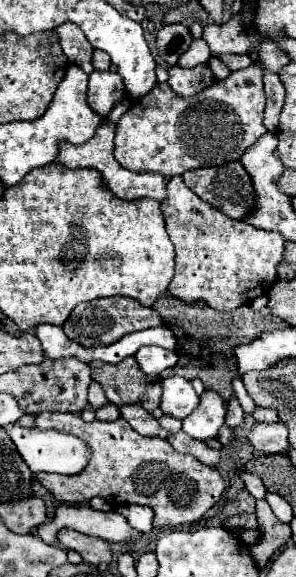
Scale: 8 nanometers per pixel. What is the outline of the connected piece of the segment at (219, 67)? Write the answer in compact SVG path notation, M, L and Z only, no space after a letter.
M211 57L208 62L209 68L212 70L212 73L214 74L214 77L217 80L224 80L226 79L231 71L229 68L218 58Z

